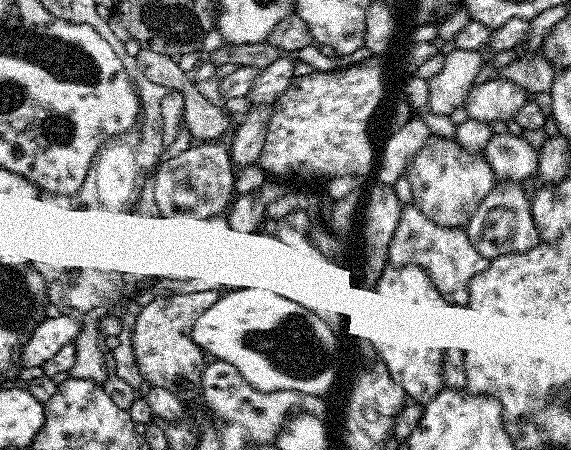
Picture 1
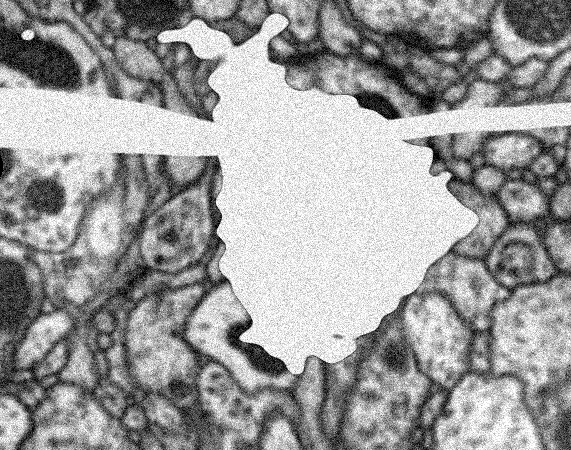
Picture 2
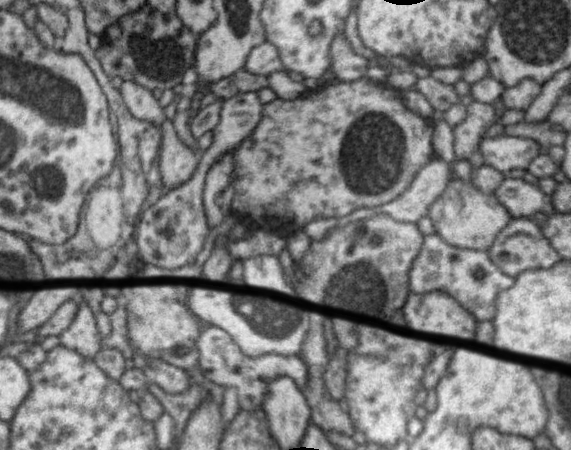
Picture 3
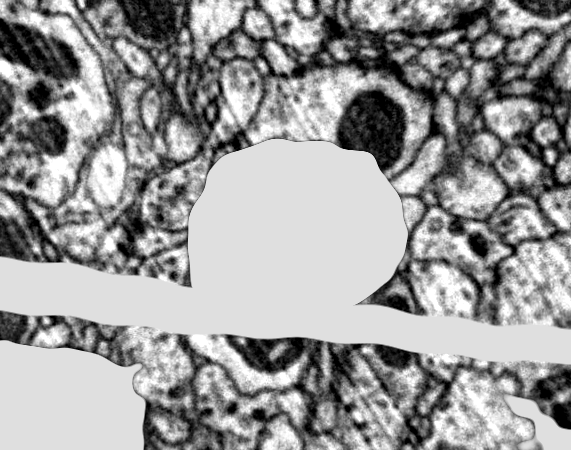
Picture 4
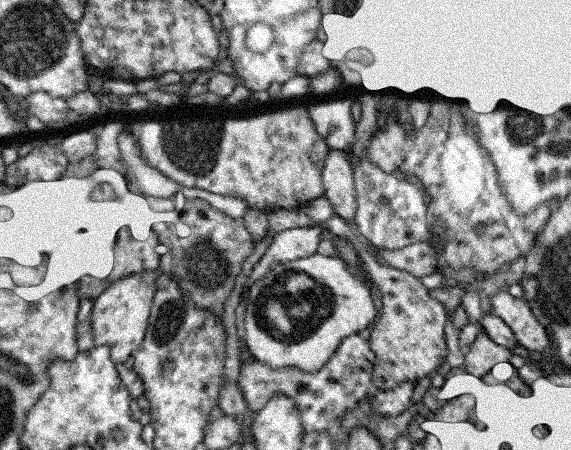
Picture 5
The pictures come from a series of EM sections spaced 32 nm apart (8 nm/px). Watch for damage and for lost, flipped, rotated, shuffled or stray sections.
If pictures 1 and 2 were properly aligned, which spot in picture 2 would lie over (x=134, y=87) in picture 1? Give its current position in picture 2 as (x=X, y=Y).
(x=114, y=86)

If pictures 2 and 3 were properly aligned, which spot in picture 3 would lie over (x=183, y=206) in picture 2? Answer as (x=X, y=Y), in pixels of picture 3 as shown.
(x=177, y=204)

